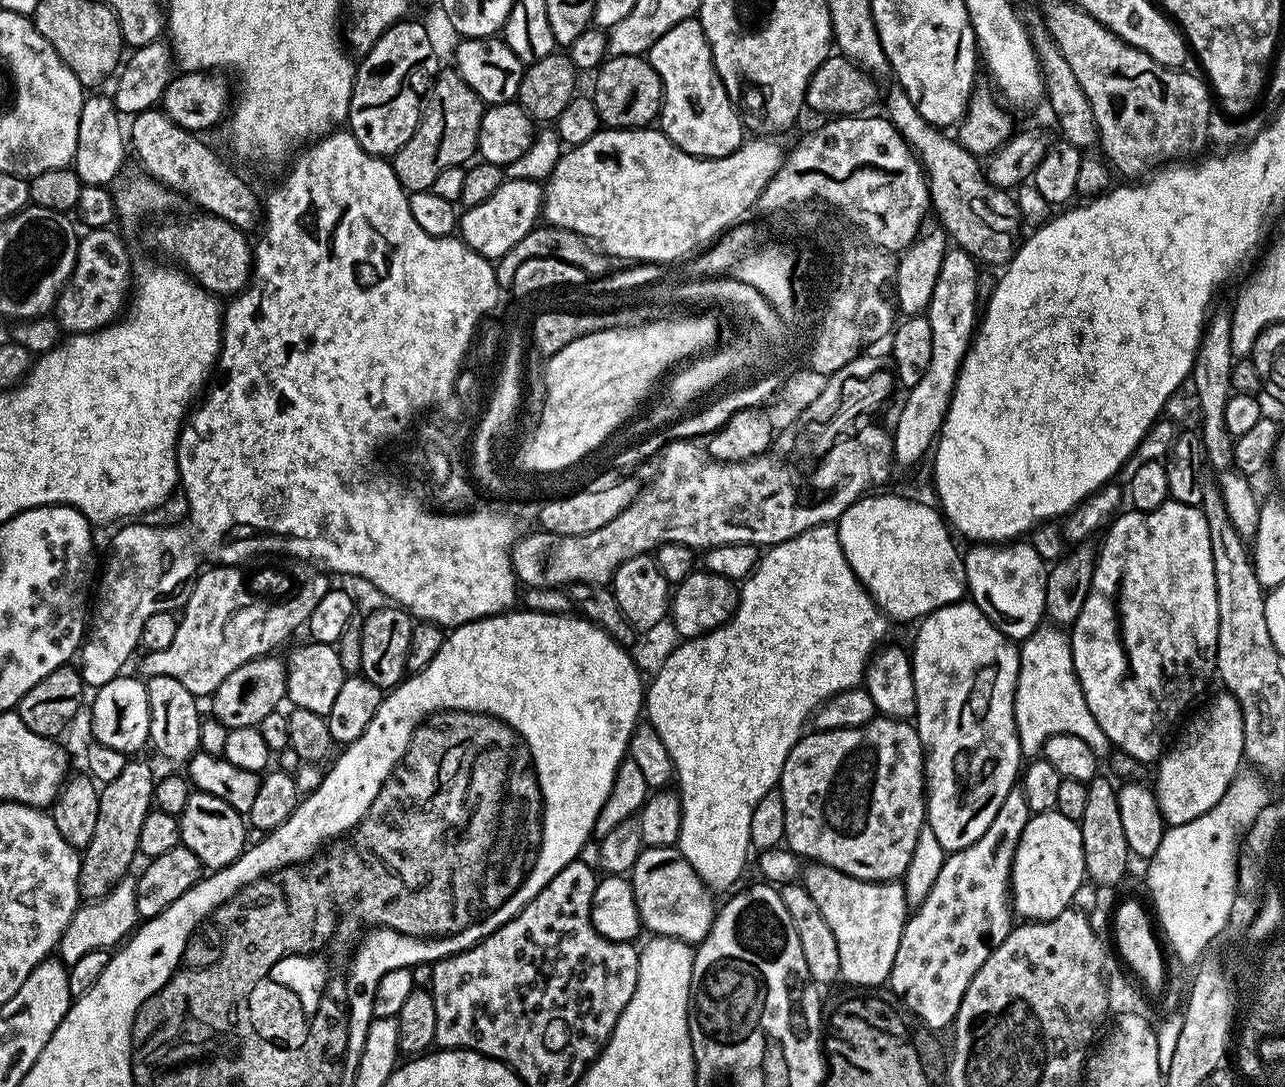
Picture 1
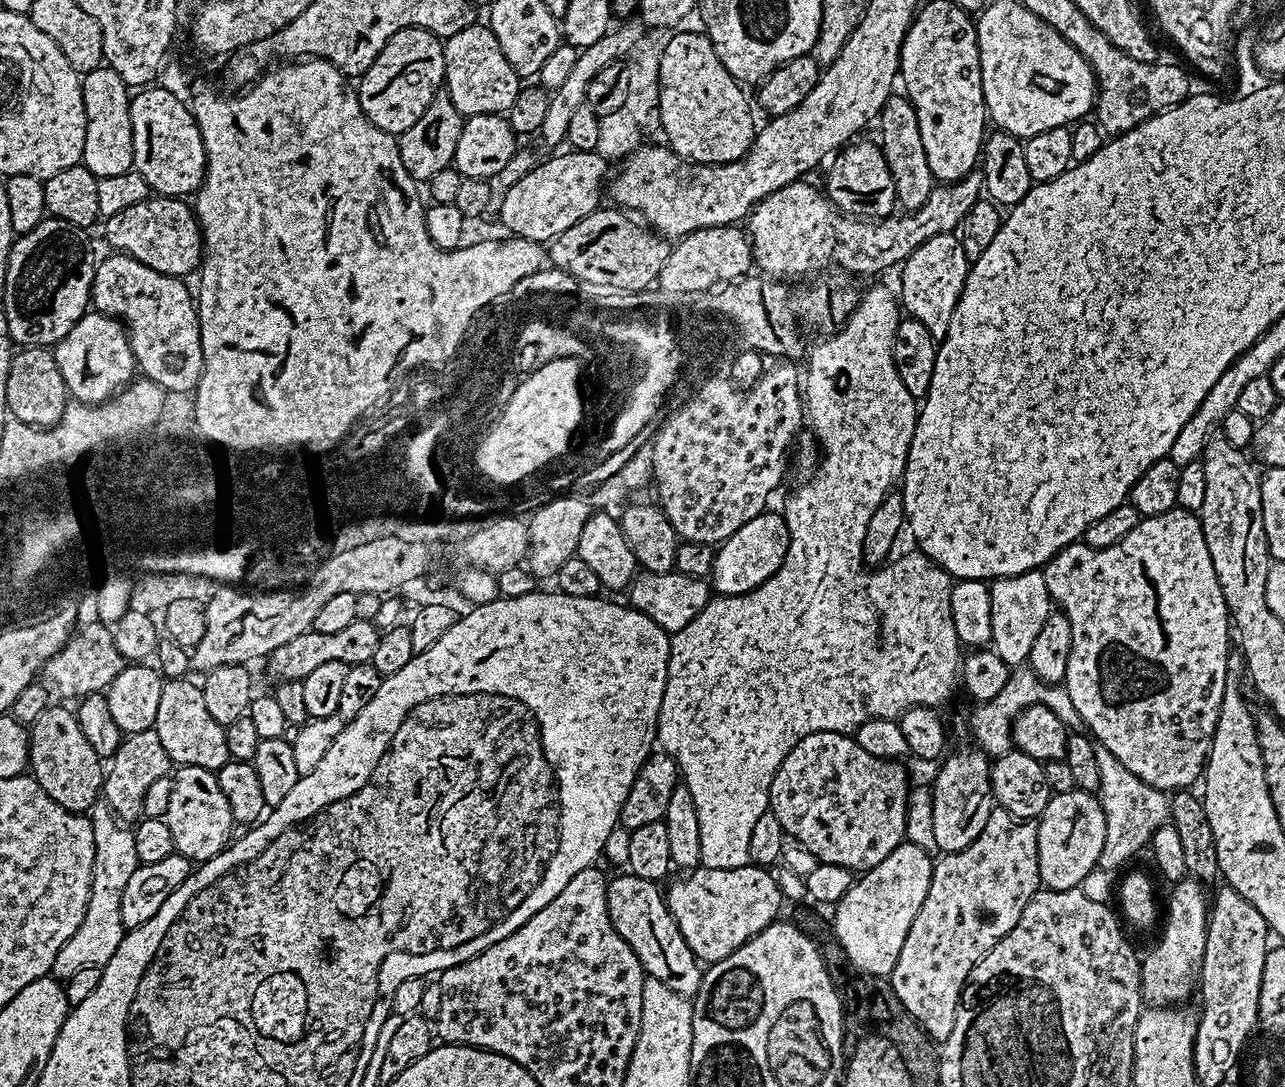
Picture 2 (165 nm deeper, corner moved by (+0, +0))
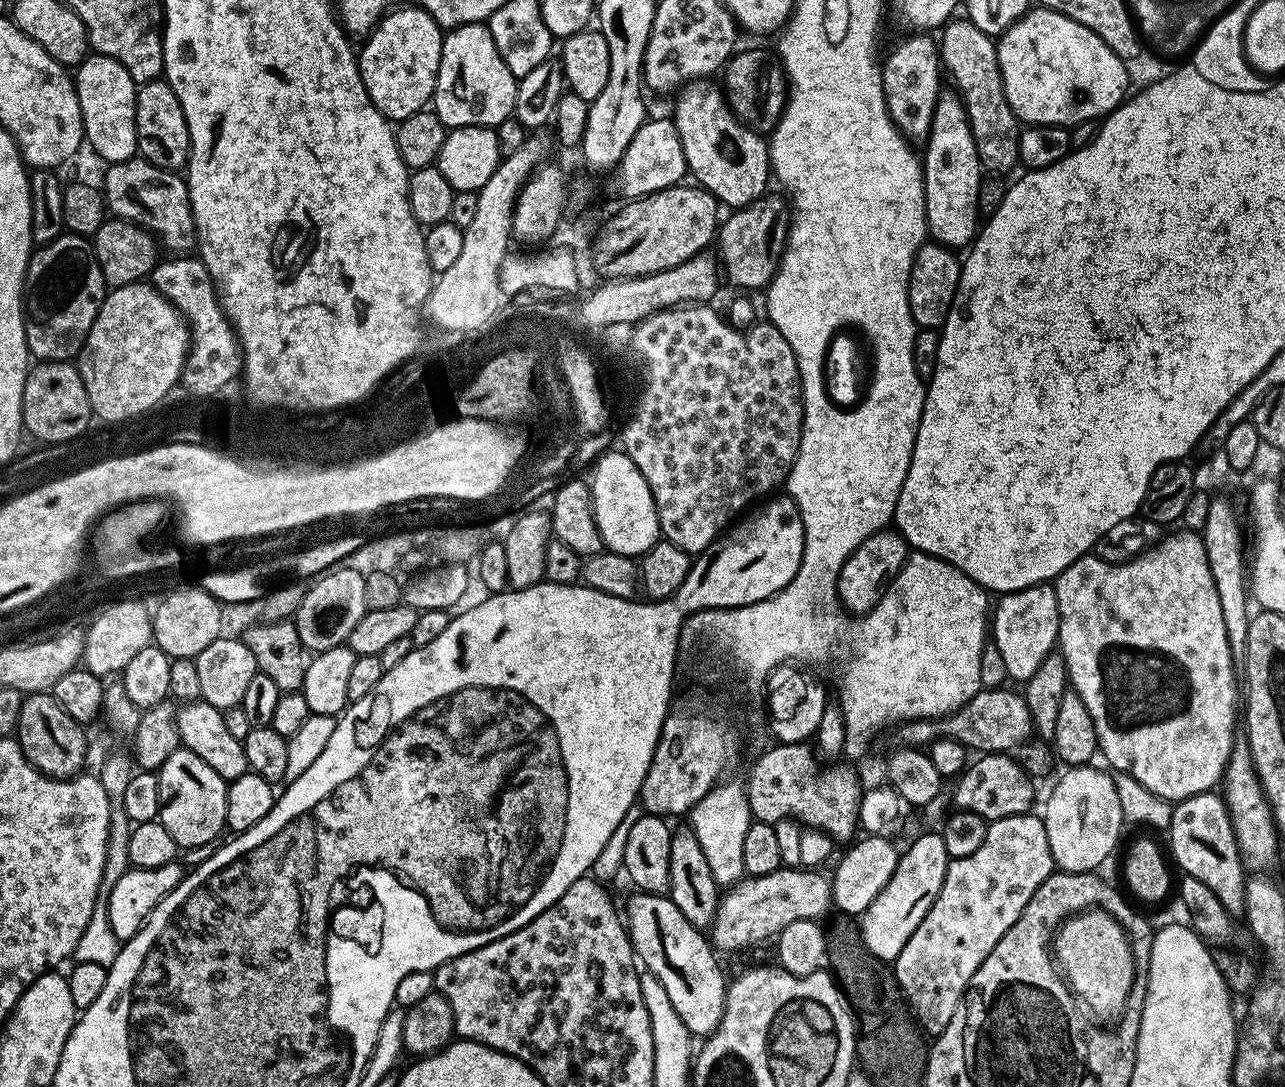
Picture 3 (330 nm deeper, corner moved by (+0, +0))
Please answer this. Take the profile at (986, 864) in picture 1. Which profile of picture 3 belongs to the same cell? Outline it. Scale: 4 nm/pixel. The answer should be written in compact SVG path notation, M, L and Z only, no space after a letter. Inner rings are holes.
M1032 815L1007 816L991 821L986 838L982 838L982 846L978 846L974 854L966 854L966 858L957 860L949 859L946 878L942 882L942 890L938 890L938 898L934 898L926 918L922 918L918 930L910 934L906 946L902 946L894 962L896 983L919 1027L929 1037L943 1034L986 954L990 954L990 950L998 946L998 938L1002 938L1002 934L1006 934L1006 930L1018 922L1018 914L1026 910L1026 902L1030 902L1034 890L1038 890L1038 886L1042 886L1042 882L1046 882L1046 878L1054 871L1046 826L1039 815Z

